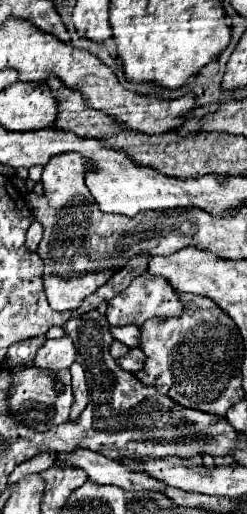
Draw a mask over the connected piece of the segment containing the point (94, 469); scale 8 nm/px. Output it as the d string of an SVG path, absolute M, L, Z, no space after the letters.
M74 450L70 454L58 456L58 460L66 460L66 464L74 464L90 476L92 482L96 484L114 484L122 490L154 490L162 492L166 488L166 482L156 480L148 474L138 474L122 466L118 460L110 460L98 452L92 450Z

